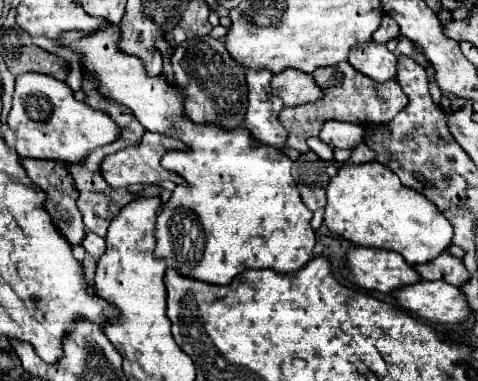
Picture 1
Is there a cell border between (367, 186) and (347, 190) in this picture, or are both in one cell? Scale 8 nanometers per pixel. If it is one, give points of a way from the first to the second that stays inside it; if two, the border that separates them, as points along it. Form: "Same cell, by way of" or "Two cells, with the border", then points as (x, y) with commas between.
Same cell, by way of (357, 183)

